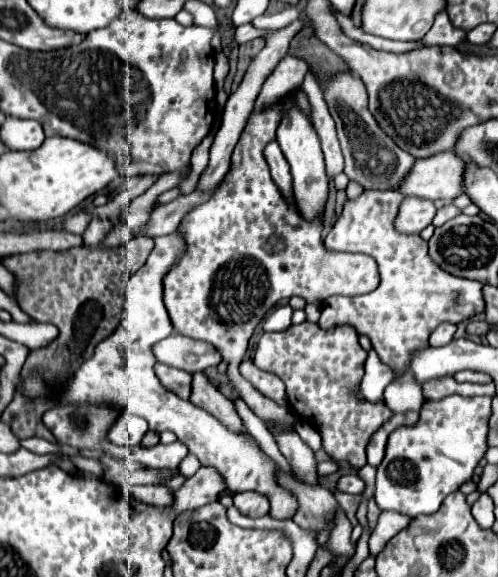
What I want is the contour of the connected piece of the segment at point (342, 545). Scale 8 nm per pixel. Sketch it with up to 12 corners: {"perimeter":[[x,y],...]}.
{"perimeter":[[338,510],[340,526],[332,536],[336,554],[348,560],[356,554],[356,544],[350,542],[352,524]]}

